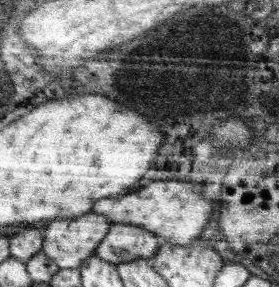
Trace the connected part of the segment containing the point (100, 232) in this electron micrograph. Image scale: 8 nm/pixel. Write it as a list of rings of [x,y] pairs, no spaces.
[[[94,212],[82,214],[82,216],[72,218],[72,220],[66,218],[66,220],[49,222],[42,228],[43,247],[41,250],[48,255],[50,260],[54,260],[59,268],[79,269],[84,261],[95,254],[98,244],[104,240],[110,225],[108,218],[104,218],[104,214],[94,214]]]

